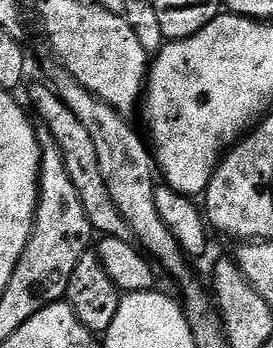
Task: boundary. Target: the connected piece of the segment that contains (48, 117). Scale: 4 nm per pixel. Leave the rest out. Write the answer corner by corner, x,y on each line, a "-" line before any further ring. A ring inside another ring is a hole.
46,83
43,84
35,84
32,86
31,89
28,90
27,96
29,99
31,99
31,104
33,107
35,107
34,115
37,117
39,115
39,120
41,123
43,123
42,127
45,129
45,131
48,132
49,135
53,138
53,142
57,144
57,150
61,150
61,158
65,158
65,170
69,170
69,179
73,182
73,187
77,190
77,195
81,198
81,206
85,206
85,214
89,218
89,222
91,223
91,230
92,233
98,234
100,237
104,236
112,236
113,238
121,238
122,240
131,240
132,235
131,231
129,230
129,226
125,222
125,218
121,218
121,210
117,210
117,206
113,202
113,198
109,198
109,190
105,187
105,178
101,178
101,166
97,166
97,149
93,146
93,141
91,138
91,135
88,134
85,130
85,125
80,122
77,118
77,114
73,114
73,110
69,110
69,106
65,106
65,102
61,102
59,100
59,95
55,93
54,88
48,86

